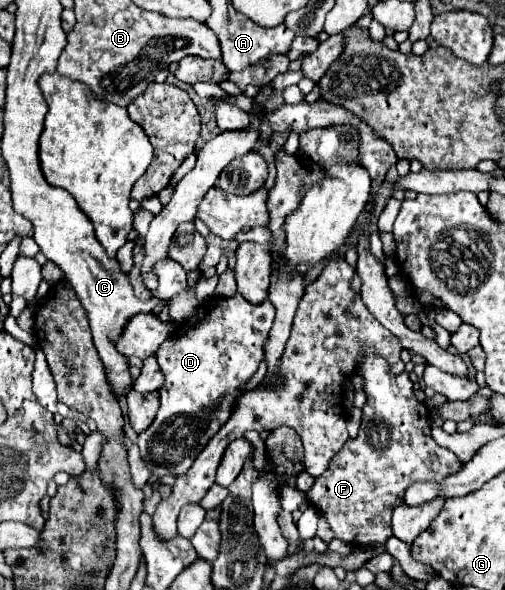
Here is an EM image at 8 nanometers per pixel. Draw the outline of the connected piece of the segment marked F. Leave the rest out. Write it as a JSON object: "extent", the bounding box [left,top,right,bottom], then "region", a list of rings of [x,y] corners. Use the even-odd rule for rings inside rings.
{"extent":[305,348,461,546],"region":[[[363,348],[363,358],[357,368],[357,374],[363,378],[363,392],[367,394],[367,402],[363,406],[363,420],[359,428],[359,436],[347,440],[343,448],[333,456],[325,474],[315,478],[311,490],[305,492],[307,500],[317,506],[317,510],[327,518],[331,530],[339,540],[345,540],[351,546],[365,546],[371,542],[387,542],[391,536],[391,512],[395,506],[403,504],[403,492],[413,482],[423,480],[443,480],[445,476],[459,472],[461,462],[459,458],[435,444],[431,438],[431,424],[429,424],[429,410],[421,404],[413,394],[413,382],[409,374],[403,372],[399,376],[391,374],[391,366],[379,358],[371,348]]]}

